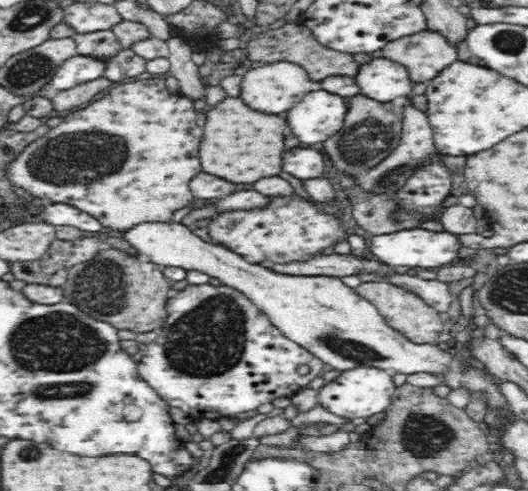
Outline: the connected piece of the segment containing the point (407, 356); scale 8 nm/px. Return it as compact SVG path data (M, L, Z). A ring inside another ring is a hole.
M143 223L135 225L133 229L125 232L125 239L141 253L147 257L147 262L155 263L165 267L181 267L181 269L189 269L206 273L211 277L215 277L222 285L237 289L249 298L261 312L263 312L269 321L280 329L280 332L296 344L307 349L315 357L318 357L323 363L331 365L333 369L351 369L351 365L371 365L371 367L379 367L379 369L393 369L396 373L443 373L445 385L449 385L451 389L461 387L463 385L469 391L483 391L483 399L486 403L493 407L507 407L505 396L501 395L501 391L497 391L497 387L493 385L493 381L479 369L475 367L467 367L463 369L461 363L447 351L441 351L439 347L435 347L435 343L412 342L409 338L403 336L402 333L391 328L383 319L383 316L378 312L378 309L365 298L361 298L354 289L347 287L340 277L327 277L323 275L285 275L271 271L271 268L261 264L253 264L244 258L242 255L231 251L223 245L212 242L203 241L199 236L195 235L182 223Z

